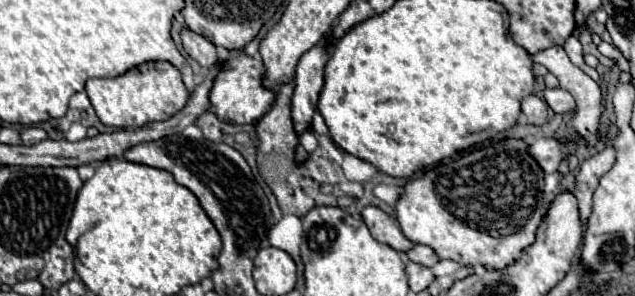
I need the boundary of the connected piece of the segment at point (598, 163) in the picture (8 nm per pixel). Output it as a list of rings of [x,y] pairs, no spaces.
[[[608,145],[606,149],[602,149],[600,153],[592,155],[590,159],[586,159],[580,165],[580,171],[576,173],[574,179],[574,197],[578,199],[578,209],[580,209],[580,219],[582,223],[586,223],[588,215],[590,215],[590,205],[592,205],[592,195],[598,187],[600,177],[610,171],[610,167],[614,167],[614,147]]]

